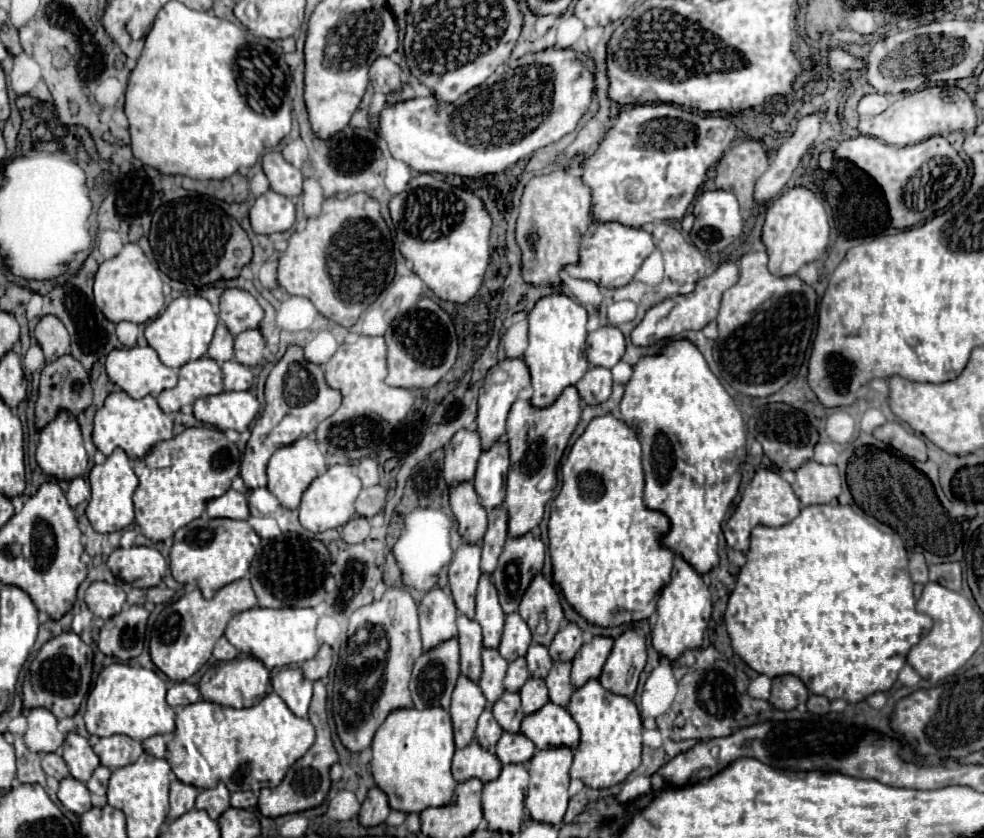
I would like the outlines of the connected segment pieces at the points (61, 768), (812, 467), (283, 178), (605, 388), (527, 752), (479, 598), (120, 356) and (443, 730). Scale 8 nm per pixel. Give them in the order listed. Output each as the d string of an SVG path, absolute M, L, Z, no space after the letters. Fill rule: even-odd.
M58 752L44 754L44 756L42 756L42 768L44 768L46 776L54 776L56 780L62 780L62 778L66 778L66 776L70 774L64 758L62 758Z
M808 460L796 470L796 482L792 486L804 506L830 504L840 494L840 474L832 464L824 466Z
M266 152L262 156L262 168L274 192L288 198L302 194L302 172L286 162L280 152Z
M592 366L584 378L576 384L576 390L582 398L584 404L588 406L596 406L608 400L610 392L612 392L612 374L608 368L600 368L600 366Z
M504 732L498 744L494 746L494 754L502 764L524 764L534 756L536 746L522 734Z
M482 574L478 592L476 592L476 622L482 626L482 644L486 648L498 648L504 628L504 612L498 604L498 592L494 592L494 584L490 576Z
M136 346L136 348L130 348L130 350L114 350L108 354L106 358L106 372L108 372L108 378L120 386L124 392L128 392L132 398L142 398L146 394L150 396L158 396L162 390L168 390L168 388L174 388L176 382L178 382L178 372L174 368L168 368L160 362L158 354L154 352L154 348L150 346Z
M402 708L394 710L376 730L372 740L372 778L388 796L392 810L404 814L420 814L426 808L450 804L456 780L450 772L454 756L454 734L450 714L444 708Z

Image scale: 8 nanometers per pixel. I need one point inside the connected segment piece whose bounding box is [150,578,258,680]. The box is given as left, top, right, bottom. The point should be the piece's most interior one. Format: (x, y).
(183, 637)

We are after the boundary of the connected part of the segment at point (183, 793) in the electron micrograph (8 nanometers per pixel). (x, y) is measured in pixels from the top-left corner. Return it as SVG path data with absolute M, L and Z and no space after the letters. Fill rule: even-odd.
M172 780L170 782L170 820L192 810L198 792L200 790L190 784L184 784L180 780Z

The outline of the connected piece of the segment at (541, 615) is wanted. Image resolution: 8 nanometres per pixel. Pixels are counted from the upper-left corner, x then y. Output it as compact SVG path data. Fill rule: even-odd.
M538 574L530 588L526 590L526 596L522 598L522 604L518 608L522 620L526 620L526 624L530 626L532 634L534 634L534 642L548 646L552 642L552 638L556 636L556 632L560 630L560 624L564 620L562 614L562 606L558 600L558 594L554 590L554 586L542 576ZM540 620L546 620L548 624L548 634L538 636L536 626L540 624Z

